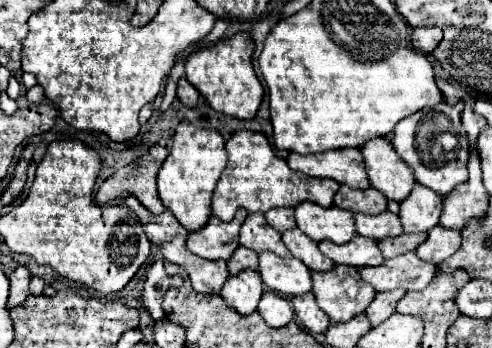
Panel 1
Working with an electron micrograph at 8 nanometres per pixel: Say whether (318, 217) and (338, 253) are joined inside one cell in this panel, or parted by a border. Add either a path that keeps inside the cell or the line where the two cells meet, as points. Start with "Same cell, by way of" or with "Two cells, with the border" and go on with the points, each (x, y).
Two cells, with the border (318, 243), (323, 242), (324, 240), (329, 240), (330, 242), (334, 242), (334, 244), (345, 244), (346, 242), (349, 242), (356, 234)

